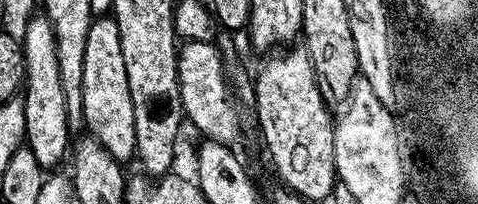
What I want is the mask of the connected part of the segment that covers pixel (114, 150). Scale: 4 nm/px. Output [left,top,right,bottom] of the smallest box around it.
[83,17,137,161]

